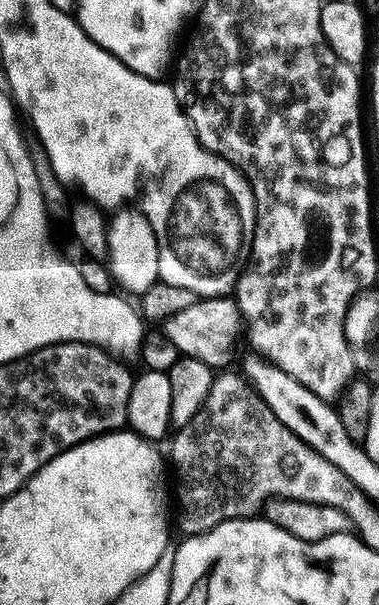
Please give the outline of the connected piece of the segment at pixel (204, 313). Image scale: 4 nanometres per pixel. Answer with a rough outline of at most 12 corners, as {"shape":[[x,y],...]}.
{"shape":[[233,297],[199,298],[164,333],[179,355],[226,368],[244,334]]}

